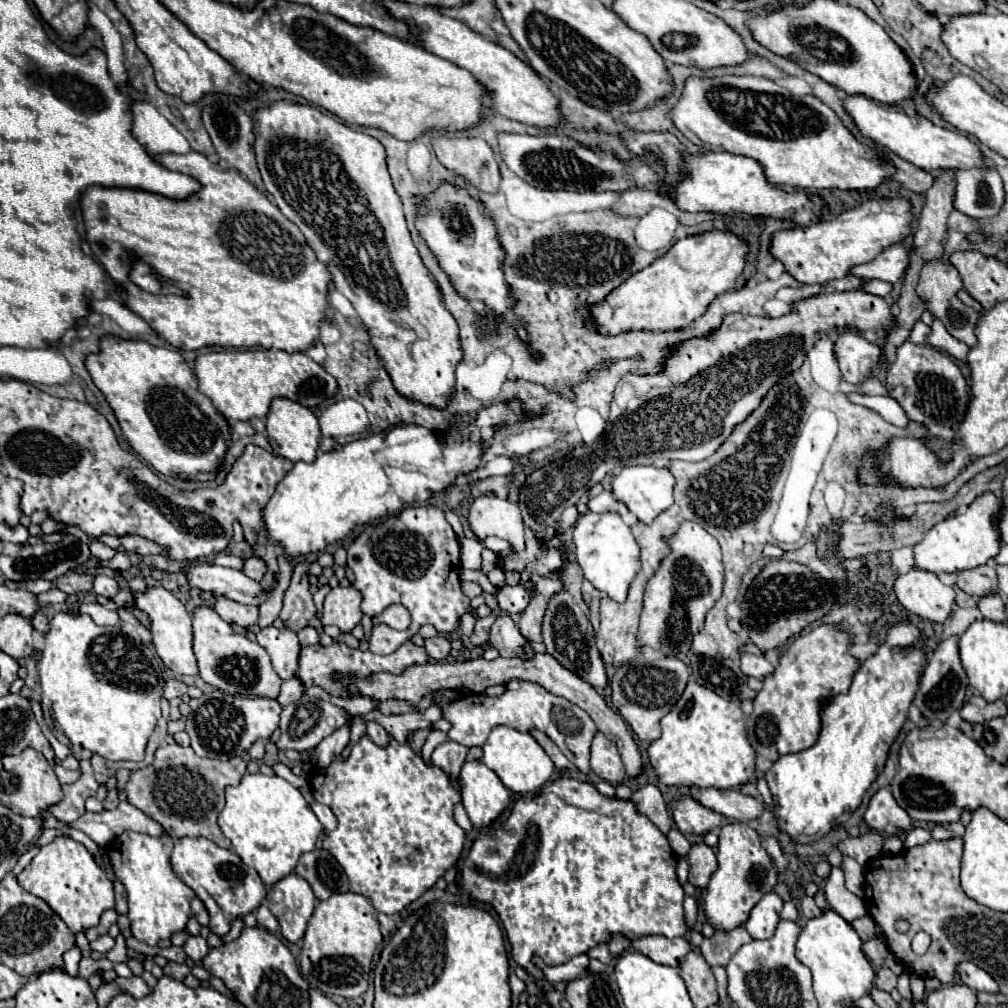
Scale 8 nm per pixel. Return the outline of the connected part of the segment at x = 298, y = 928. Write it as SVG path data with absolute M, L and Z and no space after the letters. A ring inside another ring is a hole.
M289 874L287 878L279 880L275 886L283 894L281 902L277 902L277 908L269 908L271 914L277 918L281 934L287 942L295 944L303 938L307 922L315 908L315 896L311 886L299 878L297 874Z

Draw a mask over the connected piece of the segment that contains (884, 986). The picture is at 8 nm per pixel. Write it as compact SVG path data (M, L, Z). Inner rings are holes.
M883 966L883 968L879 968L877 974L875 974L875 986L877 986L879 990L891 992L891 990L897 986L897 976L895 976L887 966Z

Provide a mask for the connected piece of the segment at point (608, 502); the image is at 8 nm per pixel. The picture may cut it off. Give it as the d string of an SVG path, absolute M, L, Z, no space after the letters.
M607 474L601 484L603 484L603 492L595 498L591 498L587 502L587 510L589 512L595 512L595 514L603 514L603 512L615 512L615 514L625 514L625 506L621 502L617 502L613 496L611 496L611 480L613 476Z

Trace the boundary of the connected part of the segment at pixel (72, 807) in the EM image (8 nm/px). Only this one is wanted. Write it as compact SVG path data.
M80 760L79 763L80 765L89 765L89 768L81 769L81 778L75 784L63 786L63 792L65 792L63 800L49 808L49 812L55 818L59 818L61 822L77 820L85 812L85 800L89 796L95 796L95 792L99 788L99 784L93 778L93 768L91 768L90 760Z

